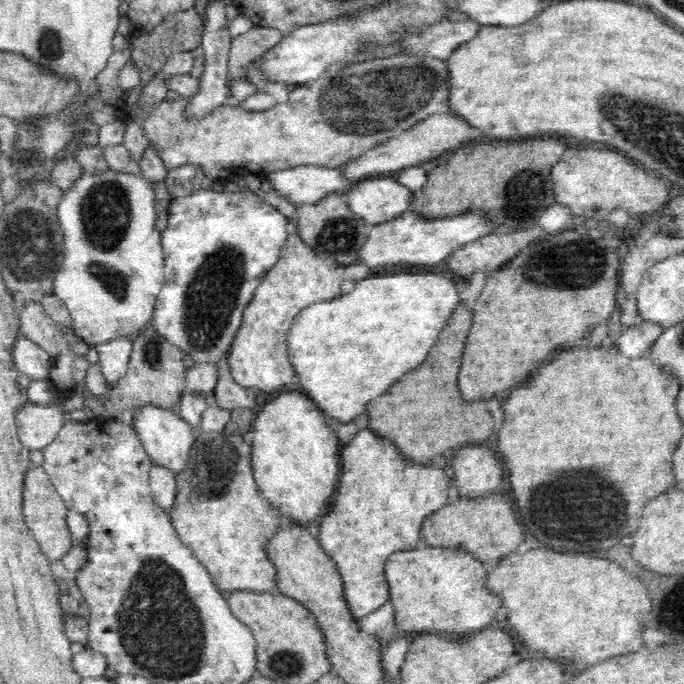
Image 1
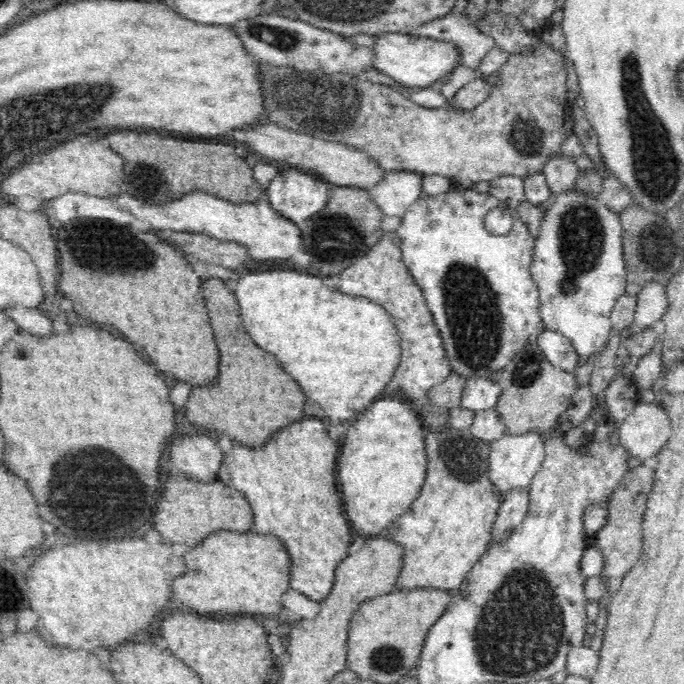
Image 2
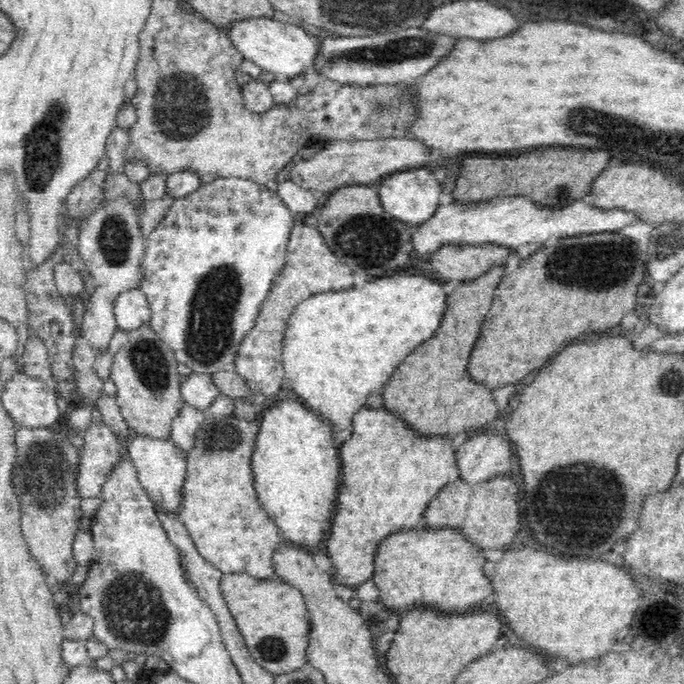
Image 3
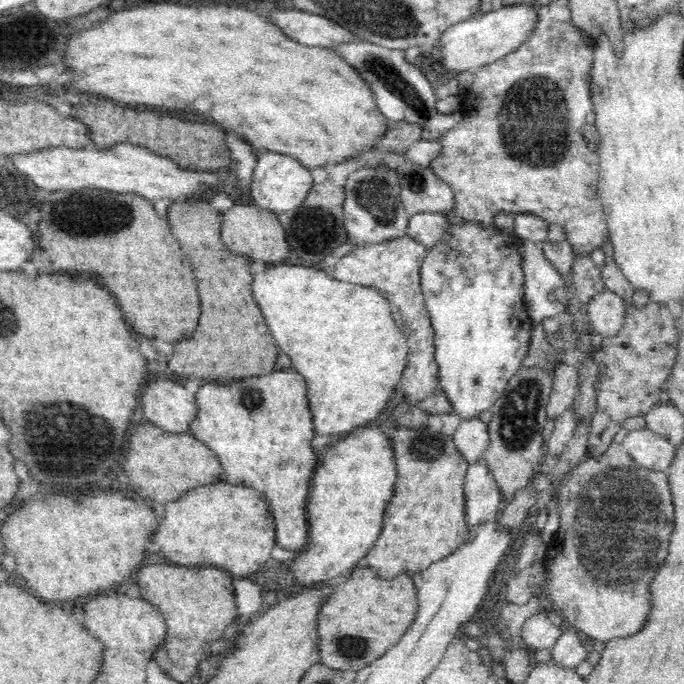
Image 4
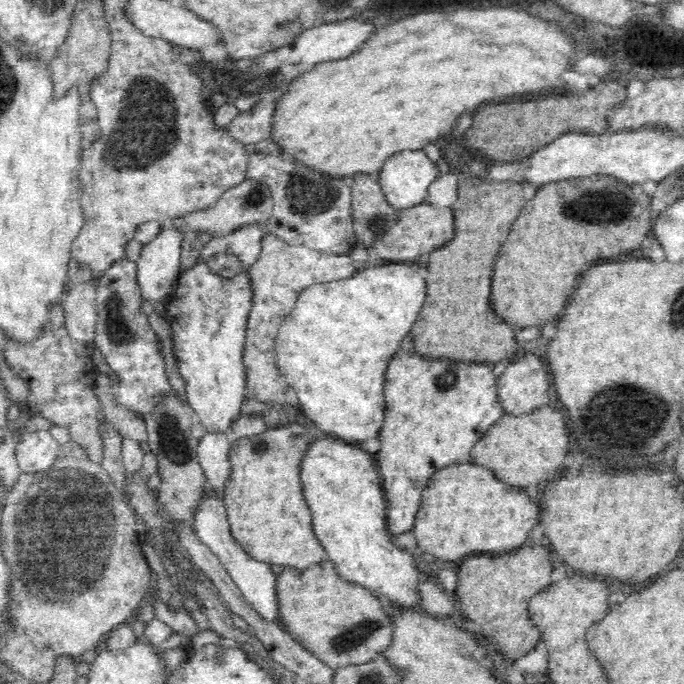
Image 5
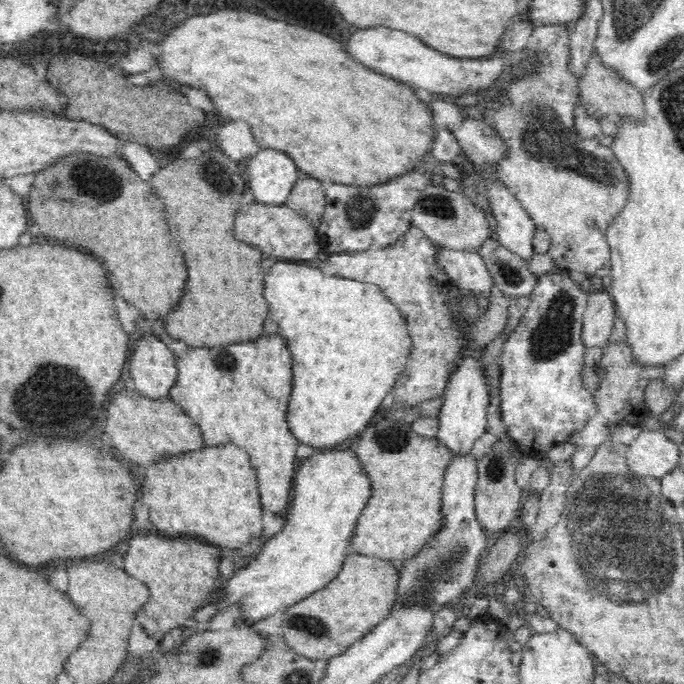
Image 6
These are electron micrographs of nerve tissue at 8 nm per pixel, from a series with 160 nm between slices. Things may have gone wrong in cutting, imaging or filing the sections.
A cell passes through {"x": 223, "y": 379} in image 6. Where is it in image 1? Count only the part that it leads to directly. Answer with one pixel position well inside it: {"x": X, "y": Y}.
{"x": 383, "y": 500}

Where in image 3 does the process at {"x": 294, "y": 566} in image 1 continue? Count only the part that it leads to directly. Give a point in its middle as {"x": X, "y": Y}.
{"x": 341, "y": 646}

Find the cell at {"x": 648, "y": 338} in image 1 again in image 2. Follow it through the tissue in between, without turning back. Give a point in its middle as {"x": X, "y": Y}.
{"x": 29, "y": 319}

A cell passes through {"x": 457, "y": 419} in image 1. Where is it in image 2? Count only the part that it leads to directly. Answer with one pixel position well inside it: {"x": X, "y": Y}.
{"x": 252, "y": 397}

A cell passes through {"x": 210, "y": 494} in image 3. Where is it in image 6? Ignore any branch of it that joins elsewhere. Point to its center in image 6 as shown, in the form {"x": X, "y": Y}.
{"x": 405, "y": 471}

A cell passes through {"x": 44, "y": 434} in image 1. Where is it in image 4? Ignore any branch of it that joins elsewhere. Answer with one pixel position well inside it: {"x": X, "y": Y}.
{"x": 649, "y": 450}

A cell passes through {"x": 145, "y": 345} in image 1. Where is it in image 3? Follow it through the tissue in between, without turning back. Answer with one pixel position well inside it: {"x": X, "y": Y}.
{"x": 146, "y": 373}

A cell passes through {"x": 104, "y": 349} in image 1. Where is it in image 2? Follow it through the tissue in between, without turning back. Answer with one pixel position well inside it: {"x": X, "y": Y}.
{"x": 559, "y": 352}

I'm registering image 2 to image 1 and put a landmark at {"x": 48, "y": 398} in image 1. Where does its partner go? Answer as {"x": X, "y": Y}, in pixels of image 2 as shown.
{"x": 635, "y": 398}

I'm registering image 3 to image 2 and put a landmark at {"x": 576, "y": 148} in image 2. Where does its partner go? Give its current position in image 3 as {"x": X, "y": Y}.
{"x": 131, "y": 123}

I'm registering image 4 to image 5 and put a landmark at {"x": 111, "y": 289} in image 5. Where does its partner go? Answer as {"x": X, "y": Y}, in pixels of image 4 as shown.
{"x": 572, "y": 289}

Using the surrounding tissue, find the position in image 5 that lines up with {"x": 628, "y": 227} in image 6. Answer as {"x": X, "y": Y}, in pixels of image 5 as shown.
{"x": 55, "y": 227}

